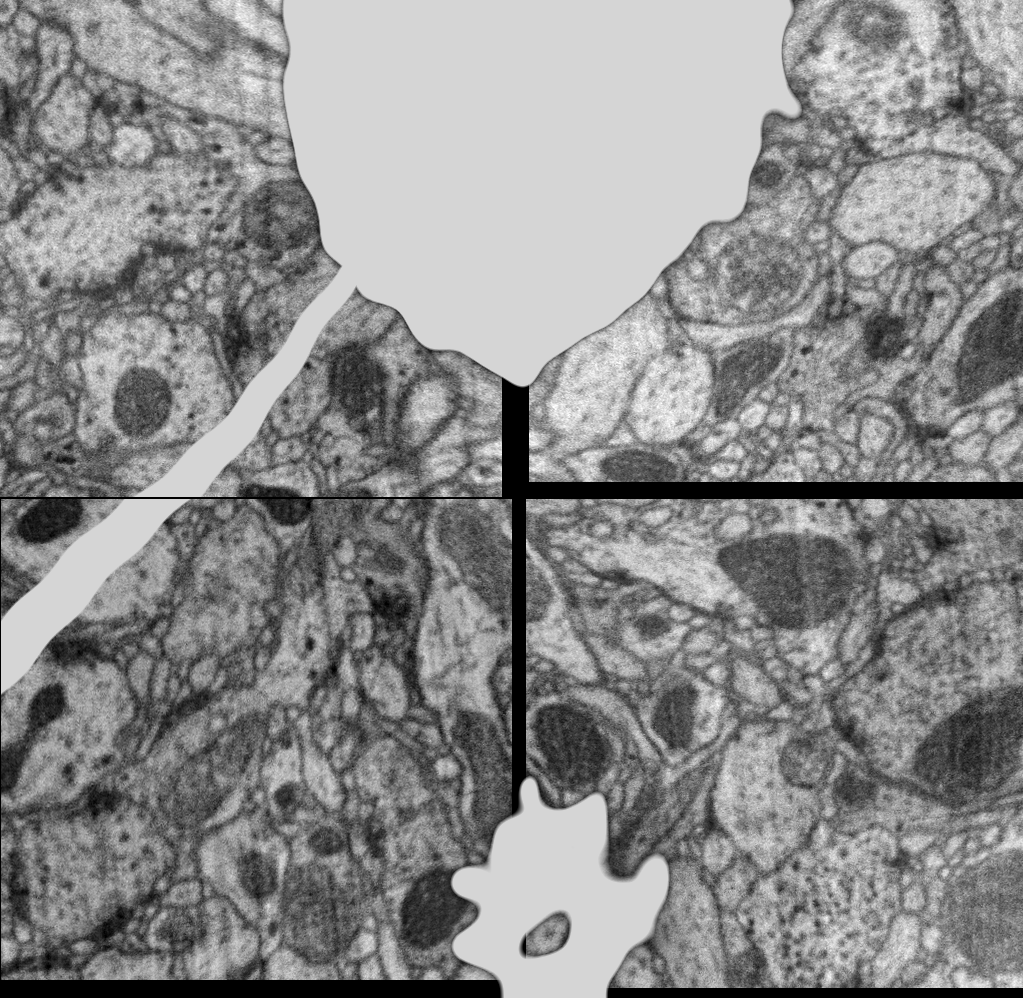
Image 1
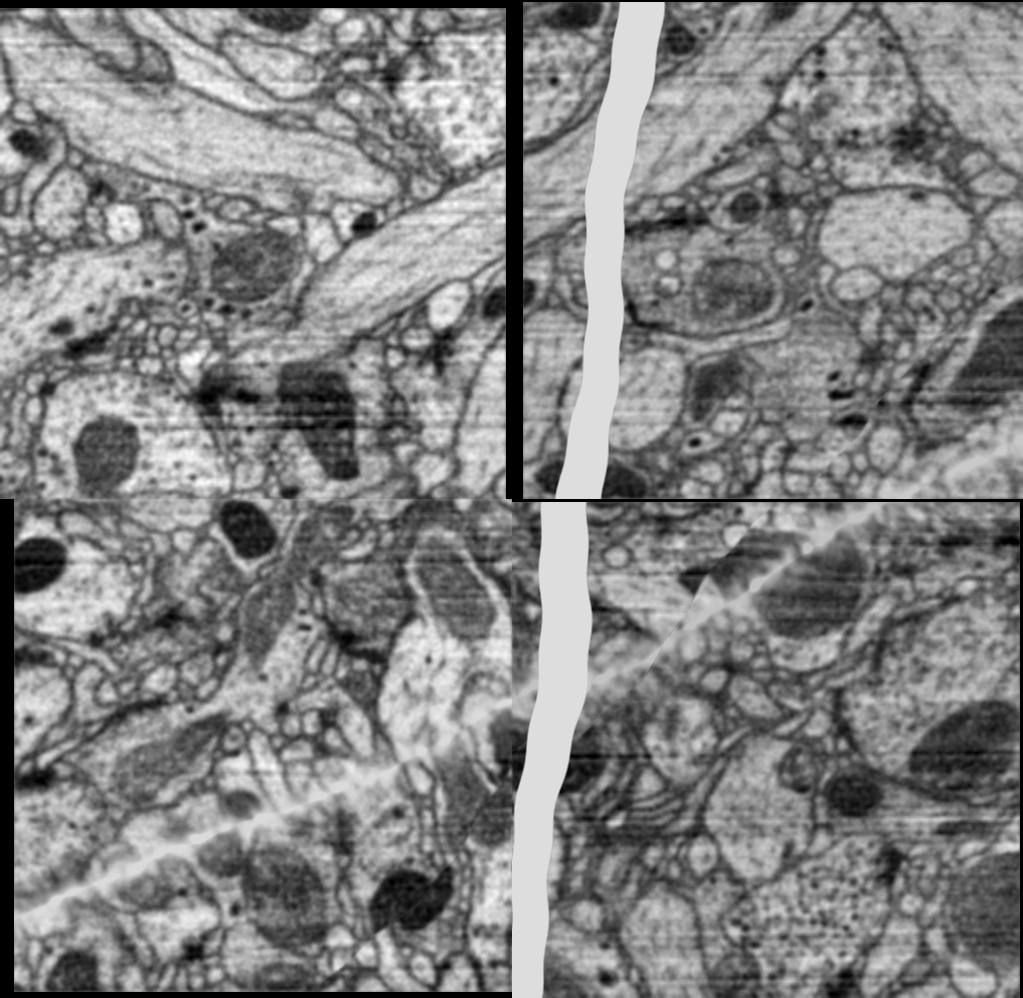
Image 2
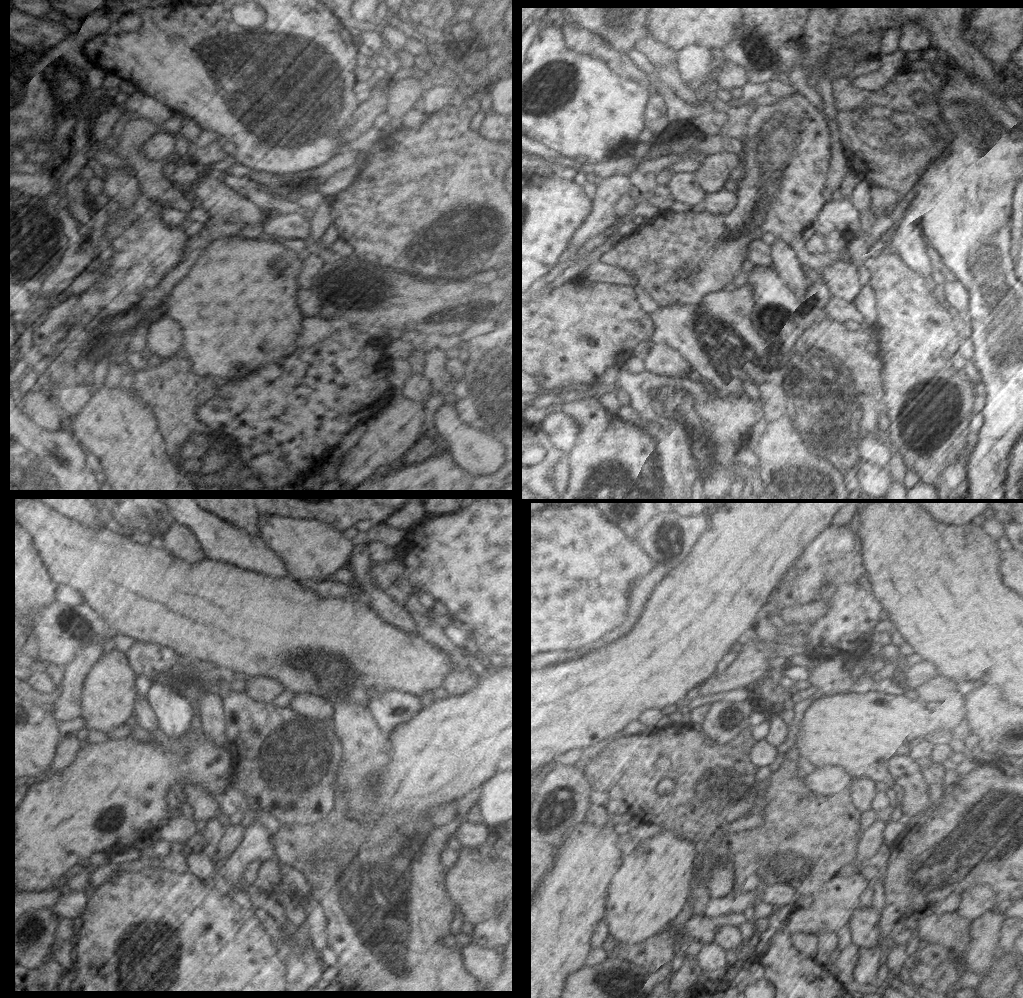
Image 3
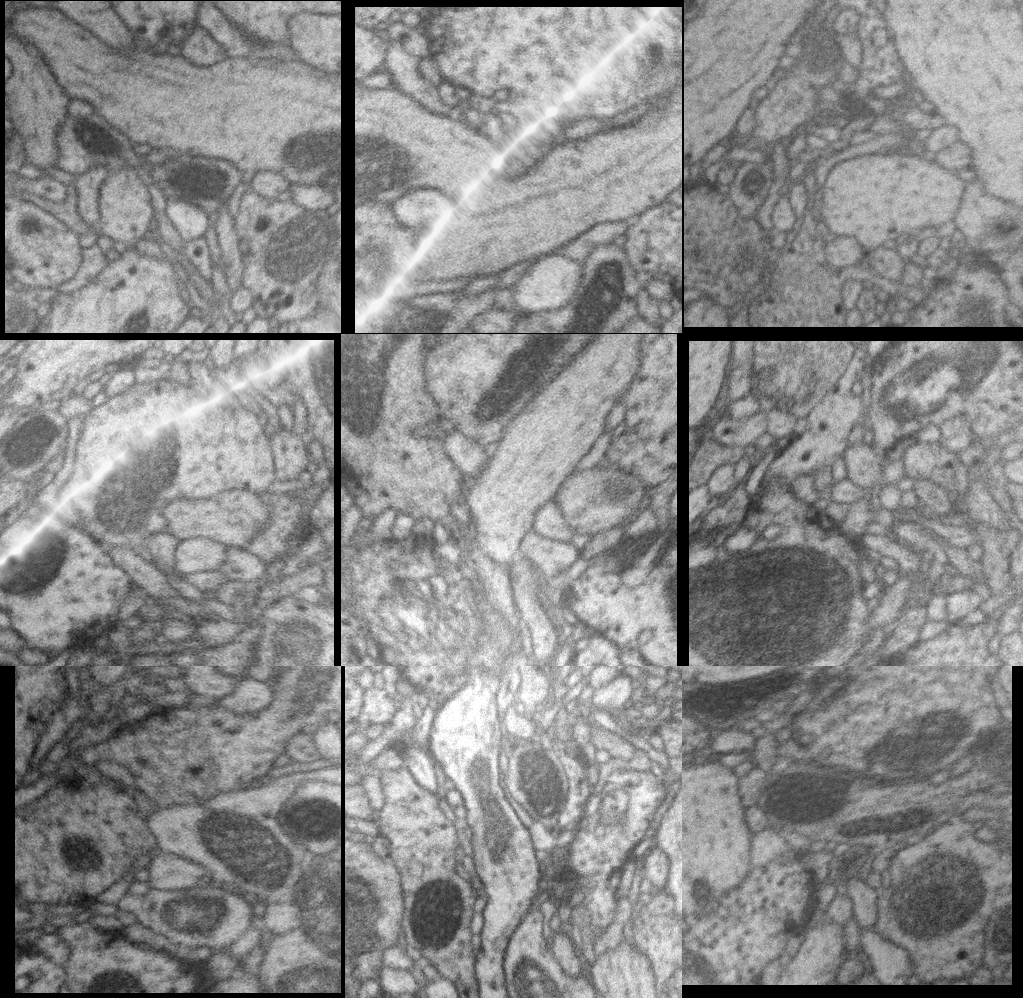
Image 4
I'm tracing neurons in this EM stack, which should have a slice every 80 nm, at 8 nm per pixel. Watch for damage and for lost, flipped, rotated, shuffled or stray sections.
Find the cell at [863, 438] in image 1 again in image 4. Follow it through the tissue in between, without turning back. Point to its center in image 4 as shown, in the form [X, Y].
[863, 467]

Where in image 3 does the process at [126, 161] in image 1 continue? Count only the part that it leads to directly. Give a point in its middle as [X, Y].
[175, 714]

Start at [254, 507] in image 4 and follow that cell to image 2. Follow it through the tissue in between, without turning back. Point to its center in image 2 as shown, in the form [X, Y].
[167, 505]

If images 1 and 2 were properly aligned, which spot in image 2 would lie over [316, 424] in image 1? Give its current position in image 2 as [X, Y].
[278, 453]

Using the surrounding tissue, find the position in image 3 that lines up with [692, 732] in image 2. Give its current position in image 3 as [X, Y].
[157, 223]

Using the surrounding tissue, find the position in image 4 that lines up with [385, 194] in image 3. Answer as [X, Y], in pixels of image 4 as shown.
[855, 692]

